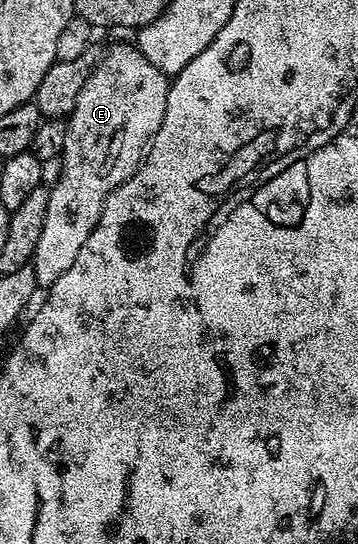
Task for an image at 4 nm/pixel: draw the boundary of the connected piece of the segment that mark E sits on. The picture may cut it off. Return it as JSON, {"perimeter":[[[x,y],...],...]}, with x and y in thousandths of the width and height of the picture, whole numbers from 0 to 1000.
{"perimeter":[[[372,79],[318,81],[293,97],[251,132],[235,151],[235,165],[212,180],[212,195],[184,221],[179,246],[179,276],[168,289],[173,318],[154,338],[137,340],[131,390],[123,393],[123,415],[112,428],[112,445],[101,450],[92,471],[98,518],[117,533],[137,531],[142,522],[212,482],[212,467],[223,467],[223,452],[246,445],[246,430],[268,415],[285,392],[291,371],[313,349],[332,346],[397,303],[397,290],[436,239],[447,239],[447,224],[458,224],[458,195],[469,195],[469,165],[475,147],[455,132],[436,129],[413,107]]]}

